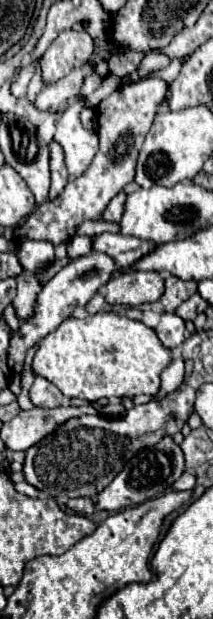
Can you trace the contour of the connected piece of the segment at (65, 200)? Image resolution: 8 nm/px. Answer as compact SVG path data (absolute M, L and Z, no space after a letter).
M142 78L136 84L126 84L116 88L106 100L102 100L96 108L98 118L98 138L100 150L94 156L90 168L80 176L66 184L64 192L56 200L46 200L34 210L28 220L16 230L18 240L50 240L54 246L60 242L68 242L76 226L84 220L98 220L108 202L124 190L126 184L134 180L136 158L140 146L144 142L146 132L152 126L154 116L160 110L162 100L166 98L168 84L162 78Z

